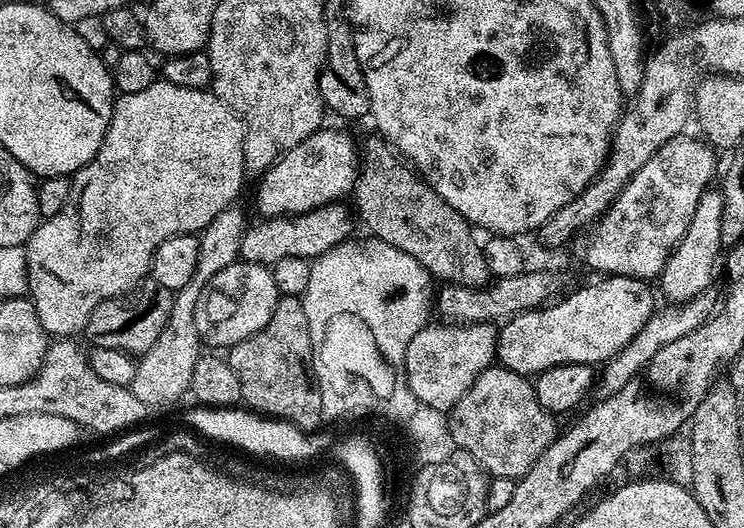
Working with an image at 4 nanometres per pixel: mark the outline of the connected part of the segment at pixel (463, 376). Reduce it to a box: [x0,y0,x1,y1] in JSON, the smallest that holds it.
[405,322,497,413]

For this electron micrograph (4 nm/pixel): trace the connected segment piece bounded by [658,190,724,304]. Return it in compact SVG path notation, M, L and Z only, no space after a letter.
M709 190L698 198L698 210L694 210L694 218L690 218L690 226L686 234L678 242L678 246L670 254L666 266L658 277L660 288L669 296L672 304L685 304L695 296L703 296L709 291L712 279L716 276L716 263L721 263L722 222L724 221L724 199L718 190Z

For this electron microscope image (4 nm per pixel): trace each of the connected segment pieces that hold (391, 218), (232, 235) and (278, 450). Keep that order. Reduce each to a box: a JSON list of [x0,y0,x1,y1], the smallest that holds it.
[[354,138,490,288],[130,215,246,410],[186,406,313,458]]

